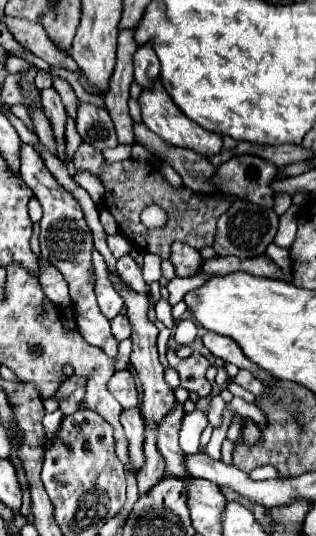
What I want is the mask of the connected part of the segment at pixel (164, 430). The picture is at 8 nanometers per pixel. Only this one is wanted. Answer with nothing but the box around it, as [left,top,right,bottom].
[155,403,191,479]

